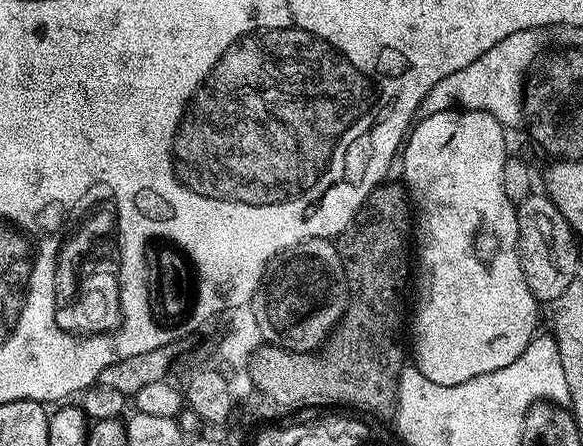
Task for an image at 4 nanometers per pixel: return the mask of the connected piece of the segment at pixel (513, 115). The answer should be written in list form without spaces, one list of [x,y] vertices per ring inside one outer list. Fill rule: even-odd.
[[[522,29],[501,39],[501,43],[489,47],[485,55],[473,59],[469,67],[461,67],[461,71],[445,75],[445,79],[441,79],[441,83],[437,83],[429,91],[429,95],[425,95],[419,105],[419,113],[428,117],[446,109],[476,109],[493,115],[505,127],[511,127],[519,120],[524,120],[525,82],[533,66],[540,60],[543,36],[545,33],[542,29]]]

